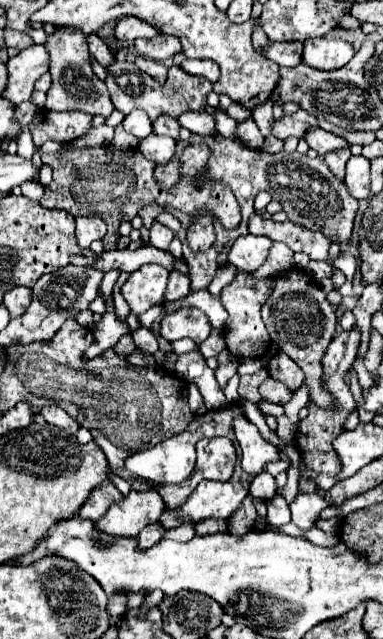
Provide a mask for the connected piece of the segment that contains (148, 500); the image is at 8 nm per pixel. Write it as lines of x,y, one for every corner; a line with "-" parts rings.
130,491
130,495
118,505
112,505
96,525
110,535
136,537
146,525
156,523
164,511
166,503
156,491

